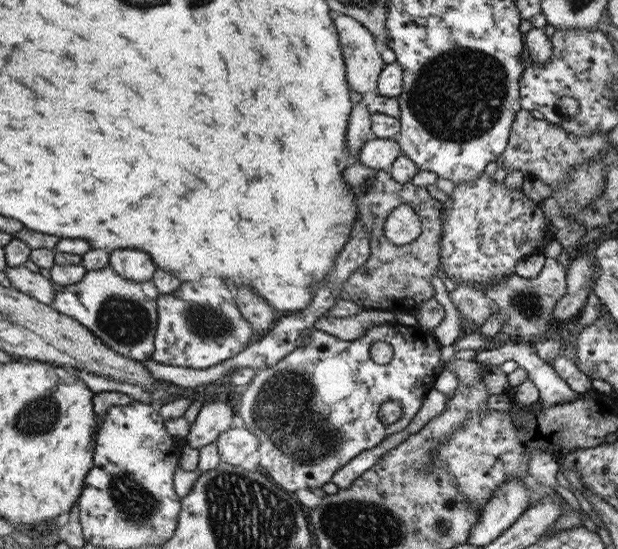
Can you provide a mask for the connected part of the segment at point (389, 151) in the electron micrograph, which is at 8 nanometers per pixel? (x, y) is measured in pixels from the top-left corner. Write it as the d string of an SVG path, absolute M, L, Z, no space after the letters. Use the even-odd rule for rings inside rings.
M375 137L363 144L358 153L358 161L367 167L386 171L401 154L401 146L395 139Z

